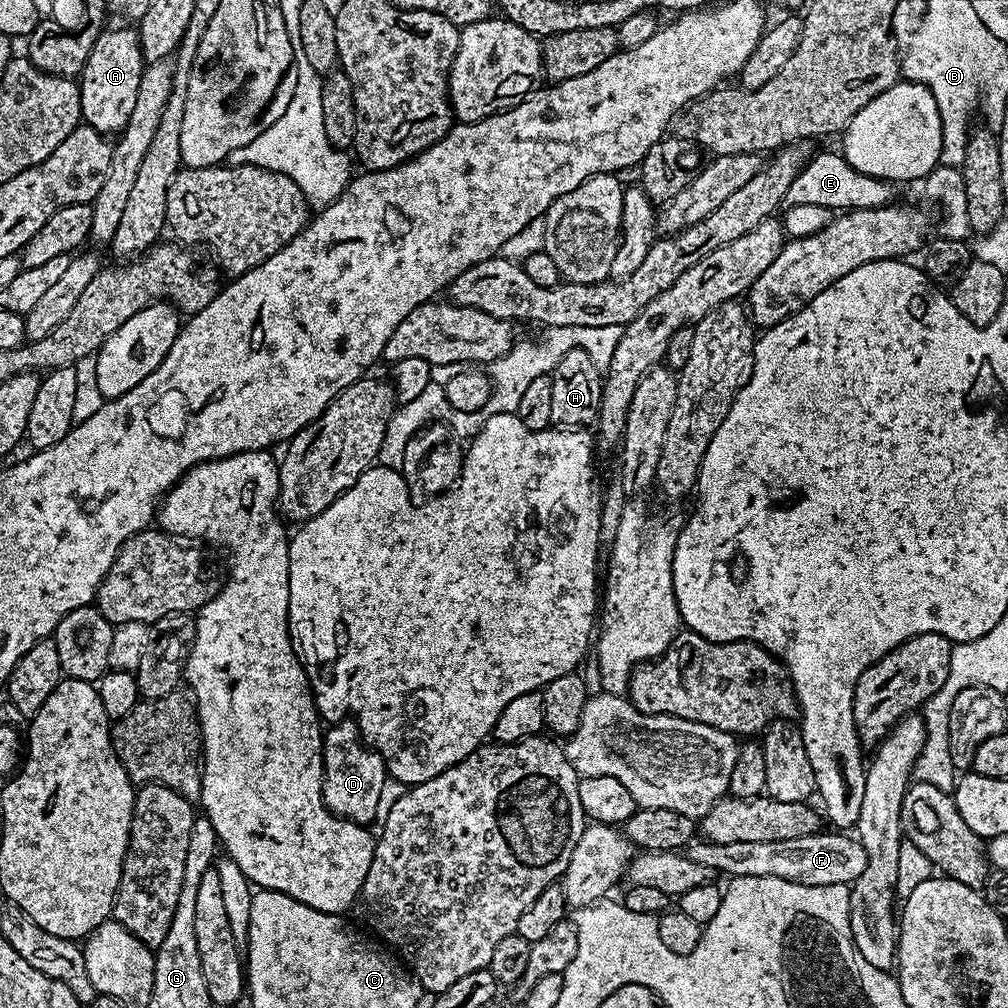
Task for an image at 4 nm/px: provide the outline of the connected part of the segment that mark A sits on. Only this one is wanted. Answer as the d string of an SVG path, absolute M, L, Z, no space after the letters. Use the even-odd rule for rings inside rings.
M132 26L105 27L86 58L86 66L80 71L80 111L83 123L105 134L118 134L130 122L134 102L138 99L138 82L142 78L144 56L140 53L140 38Z

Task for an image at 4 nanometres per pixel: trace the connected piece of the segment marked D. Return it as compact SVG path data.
M351 718L337 720L325 731L322 762L324 763L322 782L324 805L335 816L341 816L344 820L353 820L355 824L365 826L371 825L378 814L378 794L382 794L386 769L380 753L365 744L355 720Z

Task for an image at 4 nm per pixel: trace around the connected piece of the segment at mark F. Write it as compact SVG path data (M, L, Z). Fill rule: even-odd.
M821 830L806 838L790 838L786 842L714 844L700 838L688 845L686 855L702 866L710 866L713 873L725 872L725 877L728 878L777 876L790 882L798 882L802 886L851 886L856 883L858 874L862 874L862 870L866 870L868 865L866 850L861 846L859 839L836 830Z

